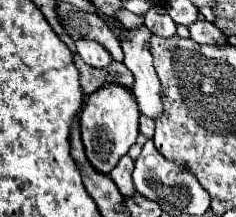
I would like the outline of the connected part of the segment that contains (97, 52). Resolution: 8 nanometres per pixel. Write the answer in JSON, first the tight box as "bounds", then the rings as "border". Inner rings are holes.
{"bounds":[77,39,111,67],"border":[[[89,39],[77,41],[77,53],[91,67],[107,67],[111,63],[109,53],[101,45],[97,45],[95,41],[89,41]]]}

